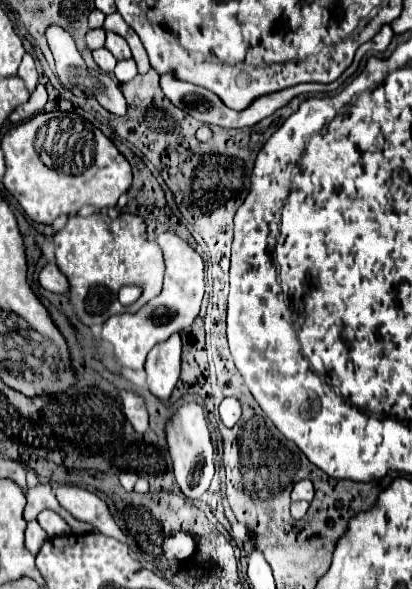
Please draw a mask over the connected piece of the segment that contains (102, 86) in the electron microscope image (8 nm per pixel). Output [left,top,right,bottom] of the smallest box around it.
[47,28,127,116]

